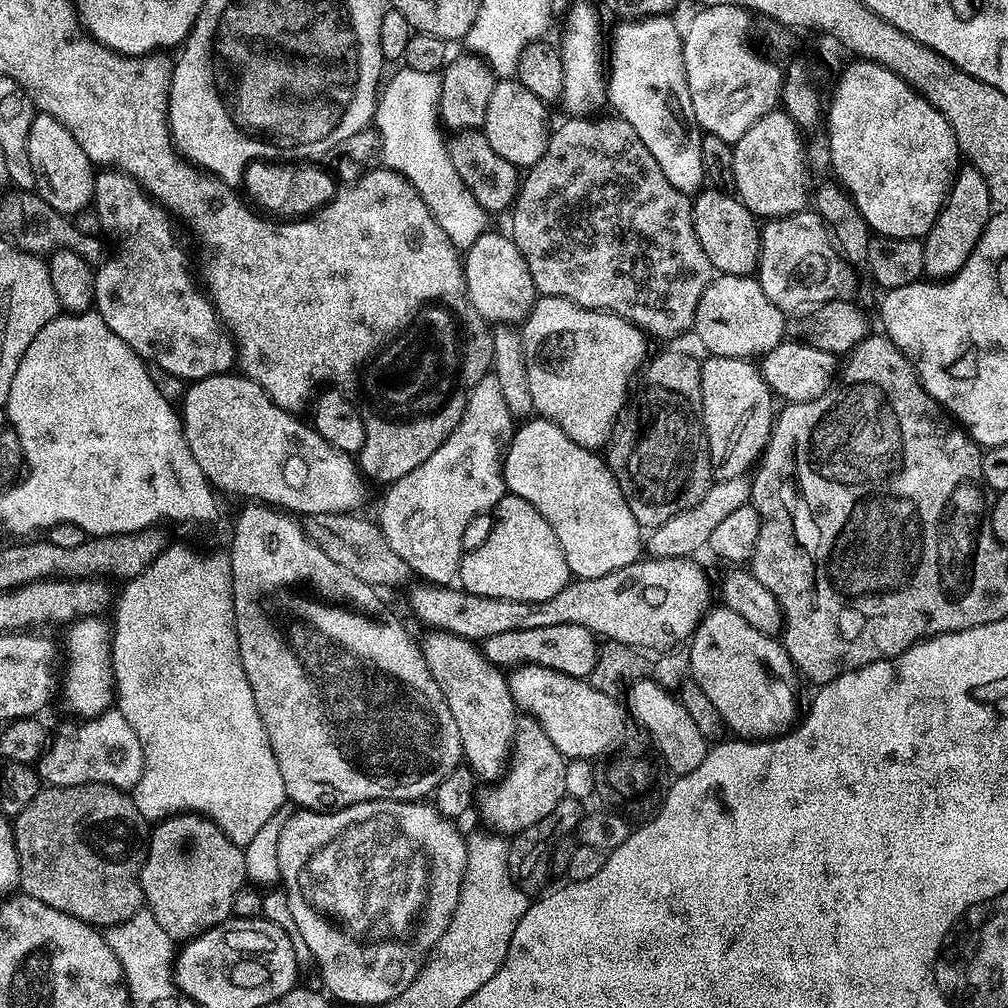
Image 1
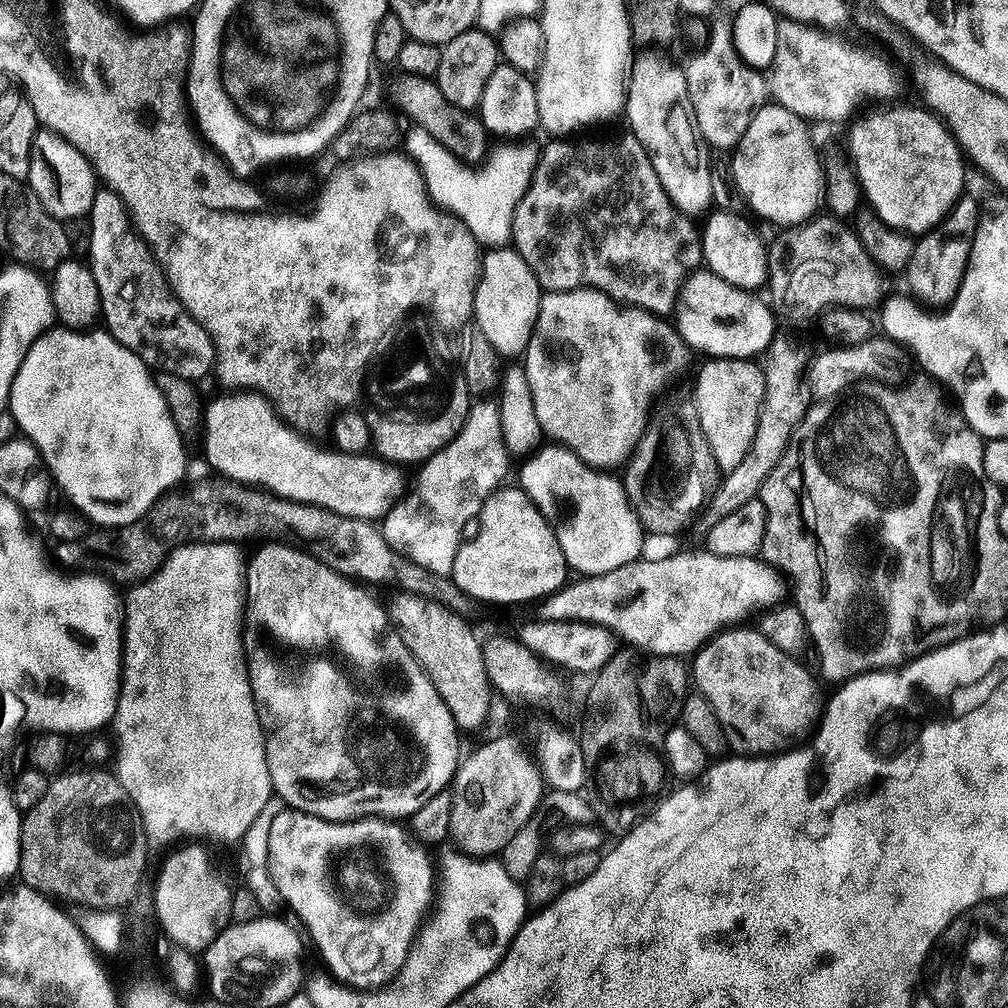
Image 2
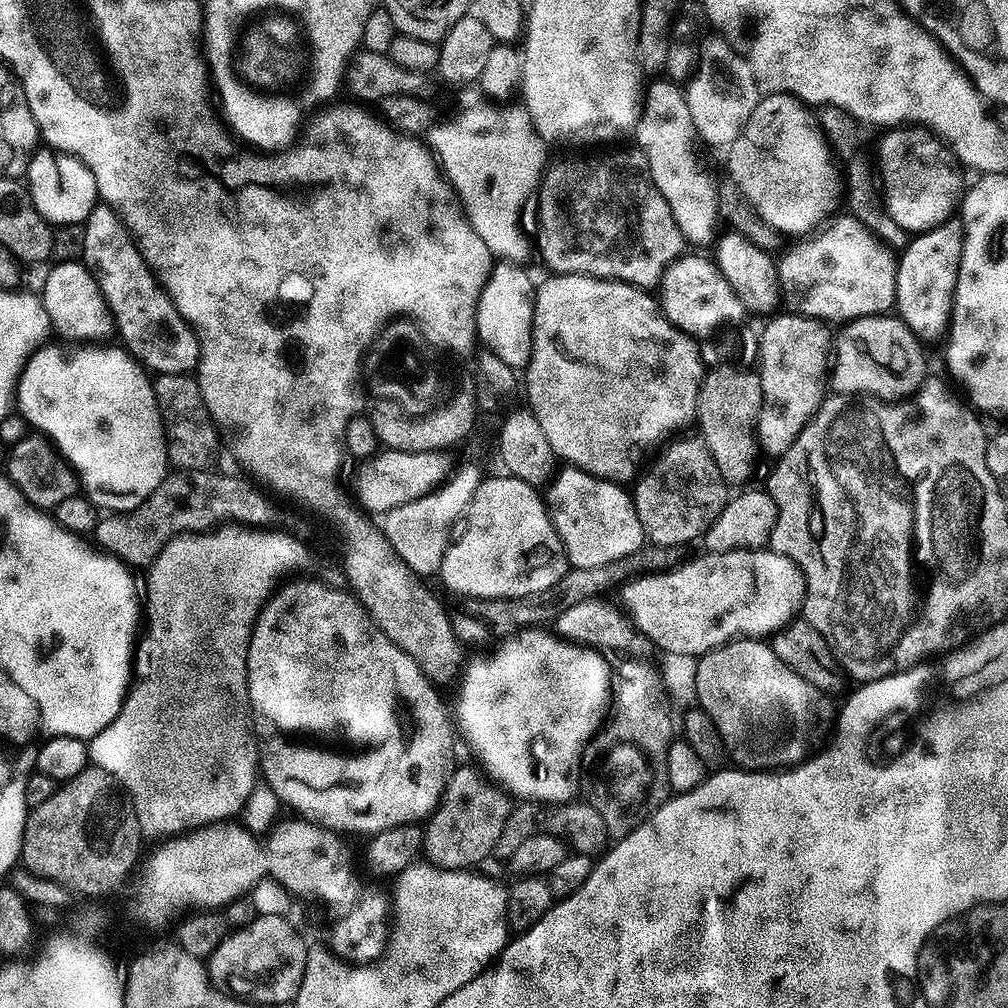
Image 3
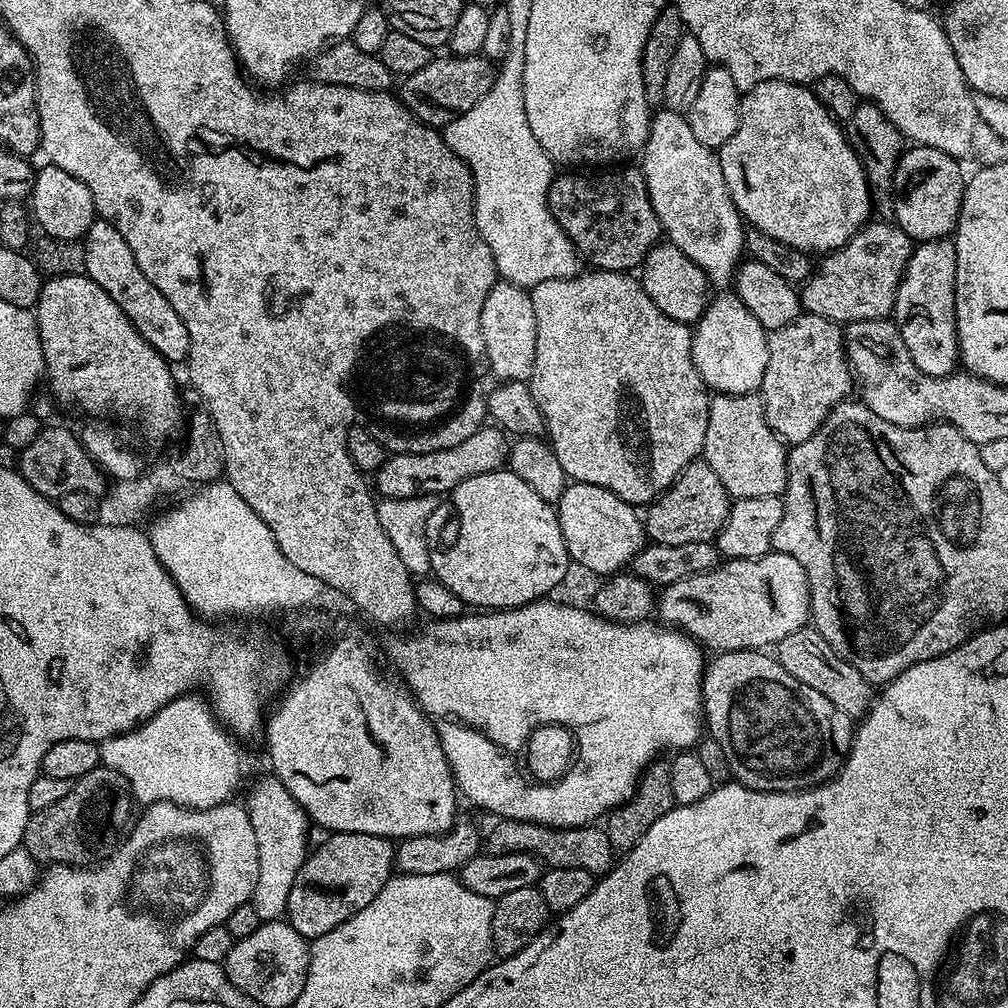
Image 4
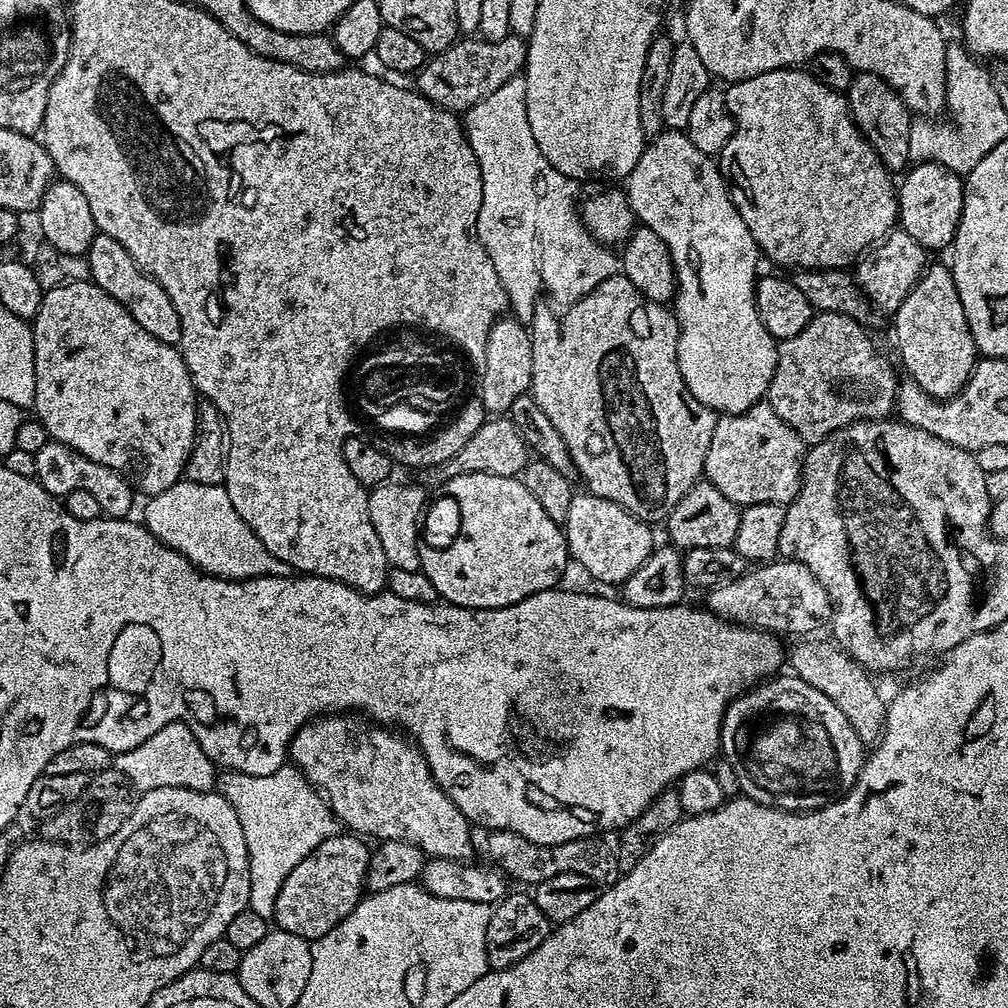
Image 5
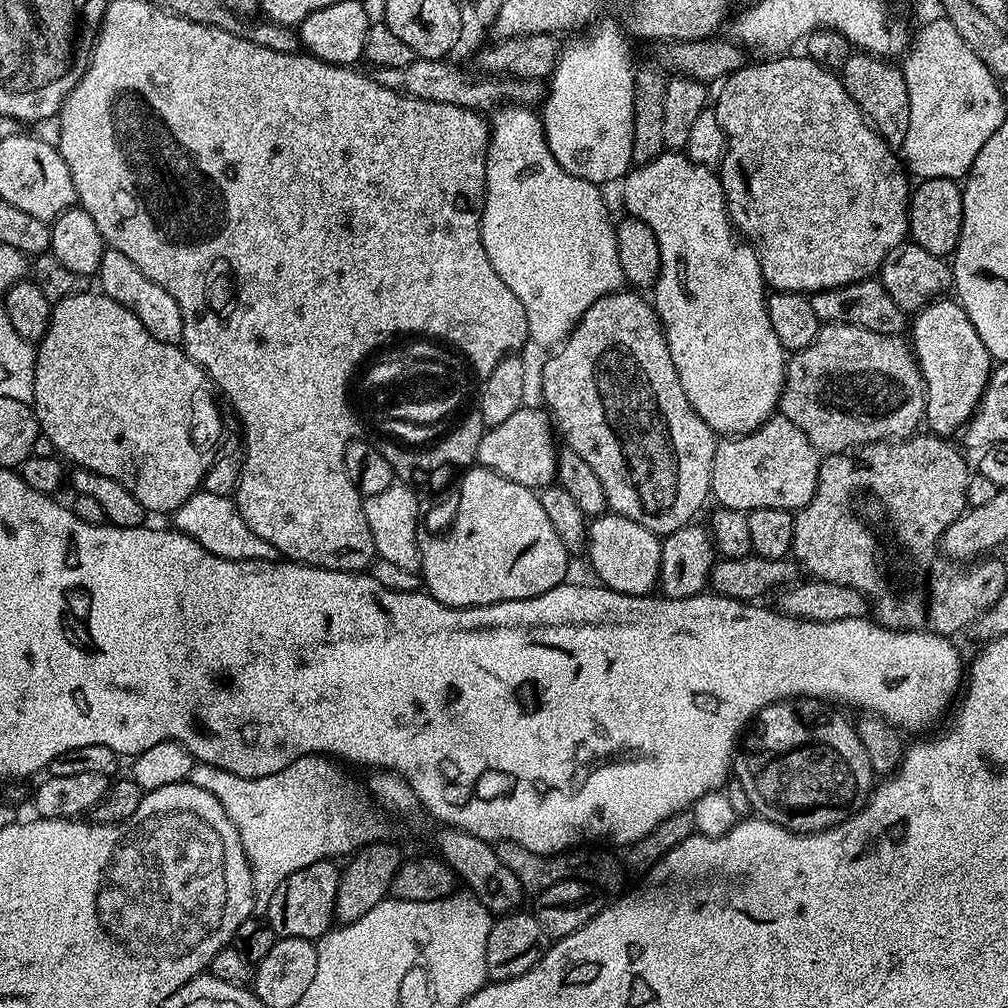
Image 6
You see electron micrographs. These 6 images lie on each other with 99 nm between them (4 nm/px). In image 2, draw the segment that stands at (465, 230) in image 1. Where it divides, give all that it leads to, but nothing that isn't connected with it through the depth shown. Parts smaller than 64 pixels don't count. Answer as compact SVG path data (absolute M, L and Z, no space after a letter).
M416 126L413 129L406 136L406 152L420 165L420 172L424 175L432 199L445 212L459 218L481 245L507 245L512 238L514 210L532 184L538 155L537 145L504 142L501 148L493 147L479 166L473 166L459 160L423 128Z

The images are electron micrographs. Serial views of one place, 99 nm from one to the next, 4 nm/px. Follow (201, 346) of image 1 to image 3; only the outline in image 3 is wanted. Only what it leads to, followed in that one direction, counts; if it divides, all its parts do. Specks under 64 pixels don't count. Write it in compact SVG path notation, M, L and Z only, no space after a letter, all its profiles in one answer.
M97 203L96 208L88 215L88 219L82 225L84 229L84 255L82 263L87 268L88 273L98 282L102 294L108 303L108 309L112 315L112 323L115 331L120 332L119 343L145 369L151 370L156 374L192 374L196 371L196 363L200 357L200 343L192 328L178 314L174 302L164 293L160 283L146 266L142 254L138 250L135 240L128 233L128 228L118 218L114 209L107 204Z

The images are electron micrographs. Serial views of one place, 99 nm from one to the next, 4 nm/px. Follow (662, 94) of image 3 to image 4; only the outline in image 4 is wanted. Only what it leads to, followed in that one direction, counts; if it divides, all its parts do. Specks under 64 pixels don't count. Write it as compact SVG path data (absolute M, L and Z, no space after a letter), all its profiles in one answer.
M667 110L657 112L660 113L651 117L648 141L642 149L642 171L654 214L663 235L704 271L709 285L729 287L745 255L746 224L726 186L720 157L694 138L687 115Z

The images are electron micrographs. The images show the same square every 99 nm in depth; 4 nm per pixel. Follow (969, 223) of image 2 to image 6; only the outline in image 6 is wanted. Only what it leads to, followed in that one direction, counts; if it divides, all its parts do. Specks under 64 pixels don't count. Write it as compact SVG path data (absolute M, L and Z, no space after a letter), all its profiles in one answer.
M937 298L915 313L910 320L911 332L910 343L926 386L924 420L926 428L928 424L927 431L941 438L952 438L956 431L957 435L967 425L980 404L982 394L994 371L992 355L986 350L982 338L978 338L978 330L974 330L974 322L970 322L966 310L952 298Z

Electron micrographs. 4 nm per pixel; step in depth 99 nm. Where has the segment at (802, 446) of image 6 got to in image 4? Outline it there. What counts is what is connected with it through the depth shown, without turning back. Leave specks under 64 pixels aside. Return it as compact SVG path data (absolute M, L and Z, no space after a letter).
M716 394L708 401L708 421L706 422L706 442L702 459L708 463L722 478L722 486L726 486L729 497L741 500L742 498L766 498L767 496L783 497L788 473L788 448L779 436L770 430L764 417L763 407L758 406L755 395L725 396Z

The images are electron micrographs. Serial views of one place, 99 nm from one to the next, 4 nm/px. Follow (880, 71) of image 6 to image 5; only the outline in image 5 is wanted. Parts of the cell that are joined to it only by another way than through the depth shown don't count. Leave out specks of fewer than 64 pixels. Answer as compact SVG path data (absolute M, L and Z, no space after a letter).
M856 72L846 93L848 109L856 128L876 153L889 172L900 174L910 164L910 130L914 123L913 113L902 102L902 98L885 80L872 72Z

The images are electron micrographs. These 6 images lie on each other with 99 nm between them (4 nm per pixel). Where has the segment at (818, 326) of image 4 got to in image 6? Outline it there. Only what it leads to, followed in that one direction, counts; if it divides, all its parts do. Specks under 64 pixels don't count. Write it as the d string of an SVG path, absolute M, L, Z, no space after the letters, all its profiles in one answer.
M826 324L821 326L814 342L802 350L791 353L787 357L784 370L784 389L780 392L780 403L778 405L779 415L790 418L806 438L815 446L816 451L821 454L831 454L834 452L850 452L860 447L862 444L873 444L879 440L903 440L915 433L916 428L921 427L924 420L924 407L926 406L926 386L922 378L922 370L916 361L916 354L912 350L912 345L903 335L883 336L874 334L874 330L862 330L862 326L846 326L845 324Z

